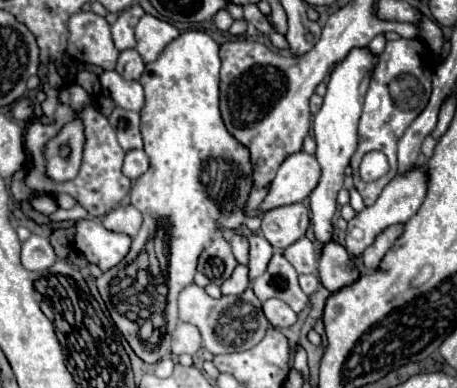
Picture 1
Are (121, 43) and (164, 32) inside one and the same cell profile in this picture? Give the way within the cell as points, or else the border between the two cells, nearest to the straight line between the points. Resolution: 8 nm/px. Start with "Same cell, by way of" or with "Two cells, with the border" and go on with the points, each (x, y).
Two cells, with the border (136, 48), (137, 40), (135, 35), (135, 27), (137, 26), (137, 23), (141, 20), (141, 17), (143, 17), (143, 15), (146, 14)

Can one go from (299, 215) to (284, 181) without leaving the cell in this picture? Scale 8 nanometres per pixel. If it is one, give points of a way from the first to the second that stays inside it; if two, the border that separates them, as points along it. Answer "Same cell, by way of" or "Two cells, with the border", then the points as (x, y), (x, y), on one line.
Two cells, with the border (261, 213), (270, 211), (271, 209), (275, 209), (275, 207), (282, 207), (283, 205), (292, 205), (293, 203), (305, 202)

